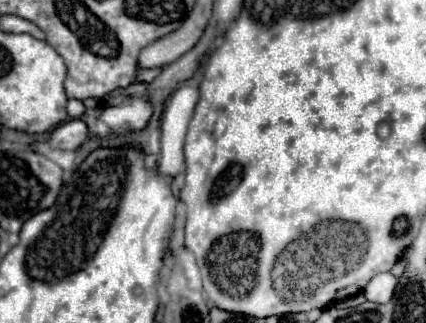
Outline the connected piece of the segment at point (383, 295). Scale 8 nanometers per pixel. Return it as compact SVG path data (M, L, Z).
M379 273L363 289L363 295L367 297L367 301L373 301L373 303L389 303L395 287L397 287L397 277L395 275Z

